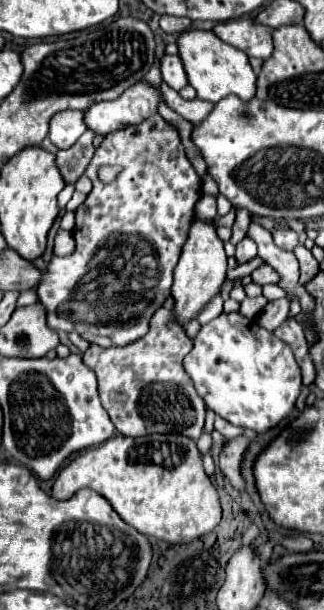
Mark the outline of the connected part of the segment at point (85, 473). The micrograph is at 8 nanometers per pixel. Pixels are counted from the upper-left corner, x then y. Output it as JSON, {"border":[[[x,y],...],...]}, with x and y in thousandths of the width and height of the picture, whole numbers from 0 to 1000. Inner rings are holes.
{"border":[[[481,710],[481,713],[426,716],[426,720],[358,713],[302,733],[265,736],[216,762],[204,762],[167,789],[160,811],[198,821],[259,798],[290,802],[296,808],[327,815],[333,825],[352,831],[352,838],[420,870],[432,870],[451,880],[481,880],[519,890],[586,890],[605,880],[648,874],[685,851],[679,815],[623,766],[617,736],[605,733],[605,723],[593,723],[574,713]]]}

